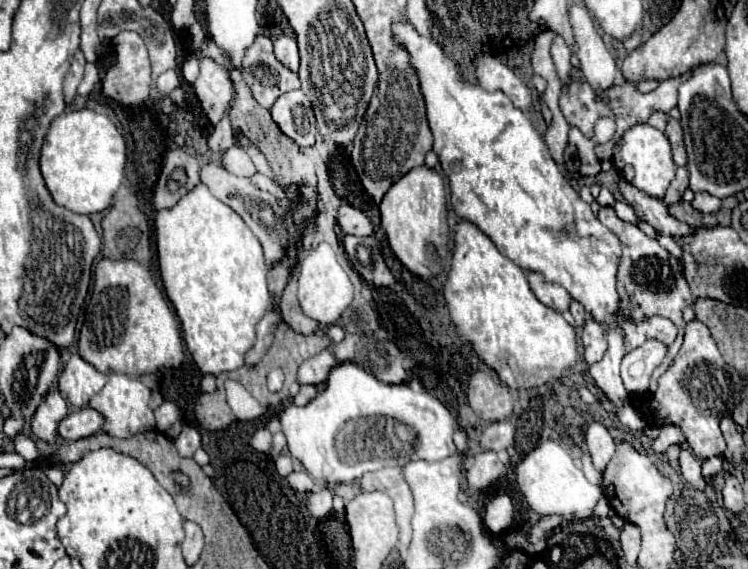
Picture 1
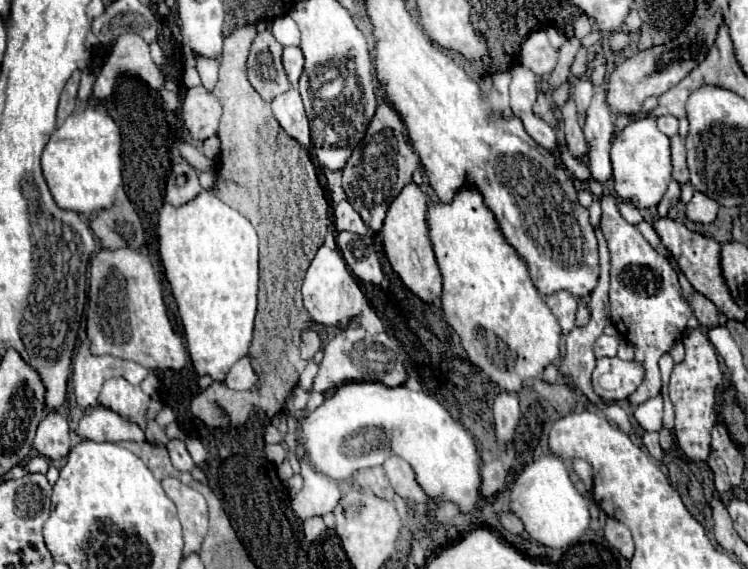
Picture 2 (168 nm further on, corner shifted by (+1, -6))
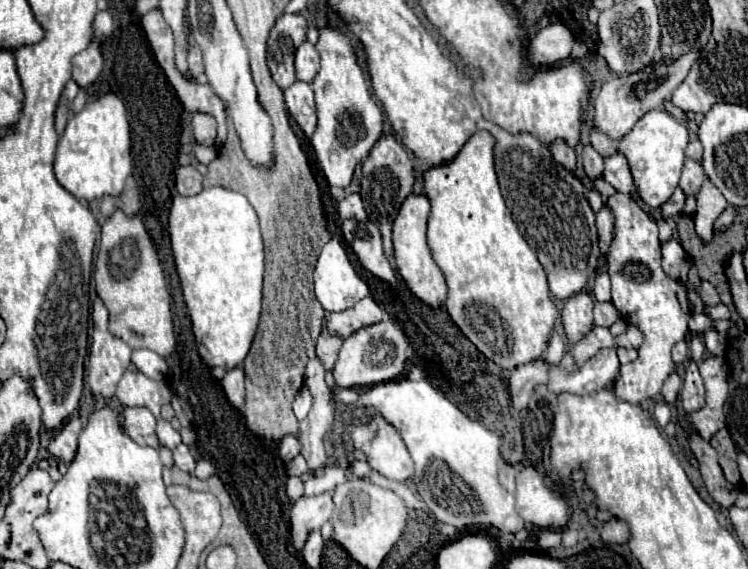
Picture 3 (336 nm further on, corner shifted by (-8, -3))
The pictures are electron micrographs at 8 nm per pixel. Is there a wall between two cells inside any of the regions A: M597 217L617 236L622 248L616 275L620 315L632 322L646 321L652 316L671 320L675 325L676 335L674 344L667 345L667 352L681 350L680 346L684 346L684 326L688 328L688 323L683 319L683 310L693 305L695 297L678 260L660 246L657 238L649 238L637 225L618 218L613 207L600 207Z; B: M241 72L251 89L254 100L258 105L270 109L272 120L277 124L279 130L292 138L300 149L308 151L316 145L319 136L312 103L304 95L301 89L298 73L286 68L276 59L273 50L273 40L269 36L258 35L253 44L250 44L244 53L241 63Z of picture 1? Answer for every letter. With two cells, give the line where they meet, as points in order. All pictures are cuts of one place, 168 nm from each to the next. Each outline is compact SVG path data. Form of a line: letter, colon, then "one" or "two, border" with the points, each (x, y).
A: one
B: two, border (300, 89), (290, 89), (282, 93), (270, 108)

